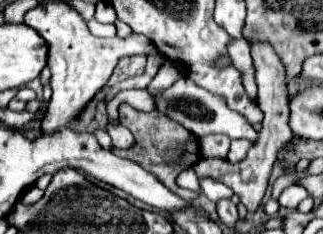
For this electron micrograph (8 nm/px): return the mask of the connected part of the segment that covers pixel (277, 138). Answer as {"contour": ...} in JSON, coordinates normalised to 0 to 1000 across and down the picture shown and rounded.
{"contour":[[[793,188],[780,205],[780,256],[786,256],[793,350],[799,350],[799,453],[817,479],[799,624],[780,624],[768,641],[768,667],[749,692],[737,692],[737,701],[693,692],[693,684],[675,684],[675,675],[619,675],[601,701],[601,735],[607,735],[613,761],[656,761],[656,769],[675,769],[675,778],[712,795],[737,829],[743,863],[762,880],[768,906],[805,897],[811,846],[817,846],[817,821],[824,821],[824,795],[830,795],[830,752],[836,752],[842,709],[854,692],[861,641],[910,581],[898,538],[892,538],[898,462],[892,462],[892,385],[879,368],[873,265],[861,256],[861,239],[842,214],[842,197],[830,197],[830,188],[817,188],[817,197]]]}

